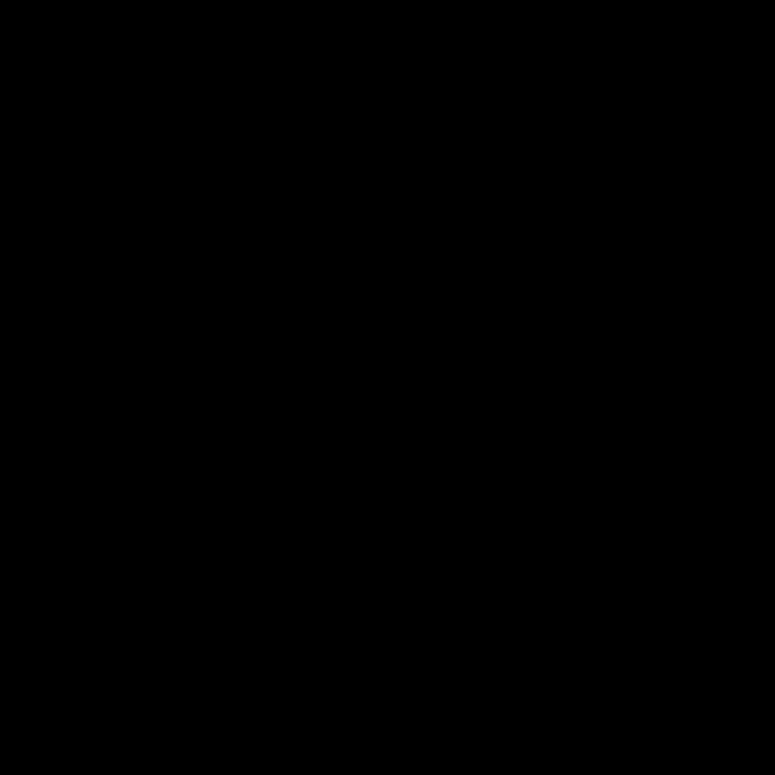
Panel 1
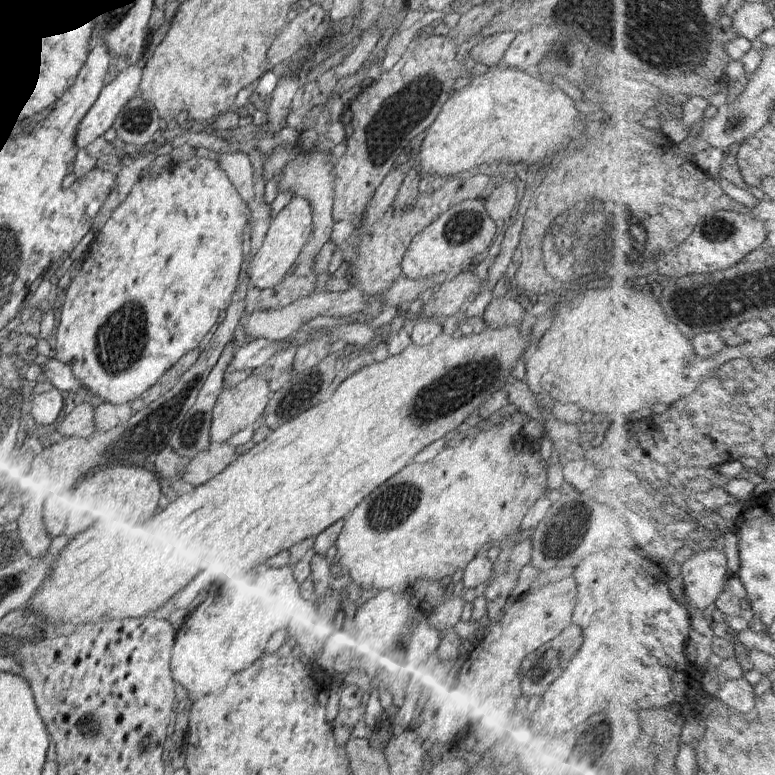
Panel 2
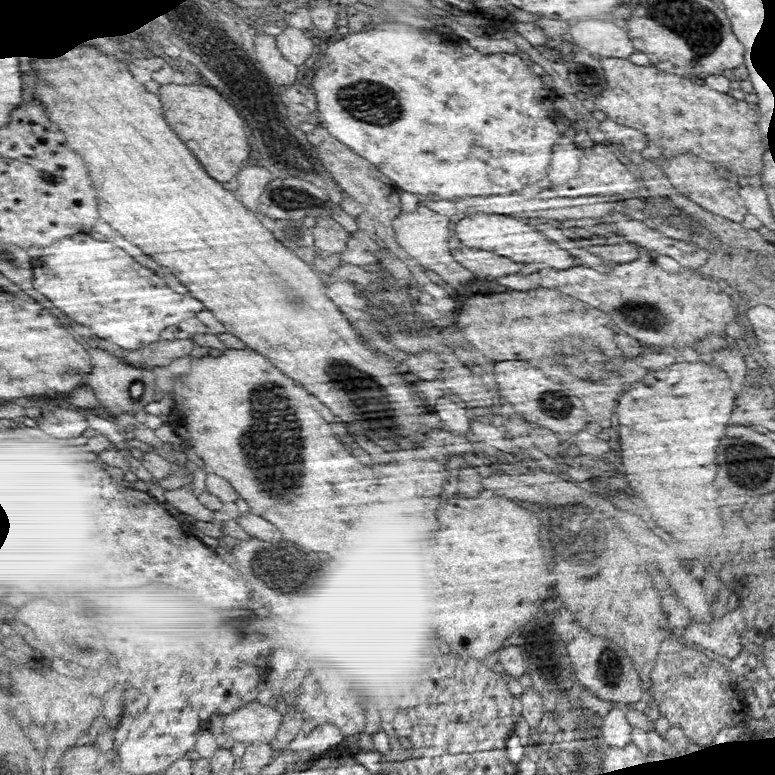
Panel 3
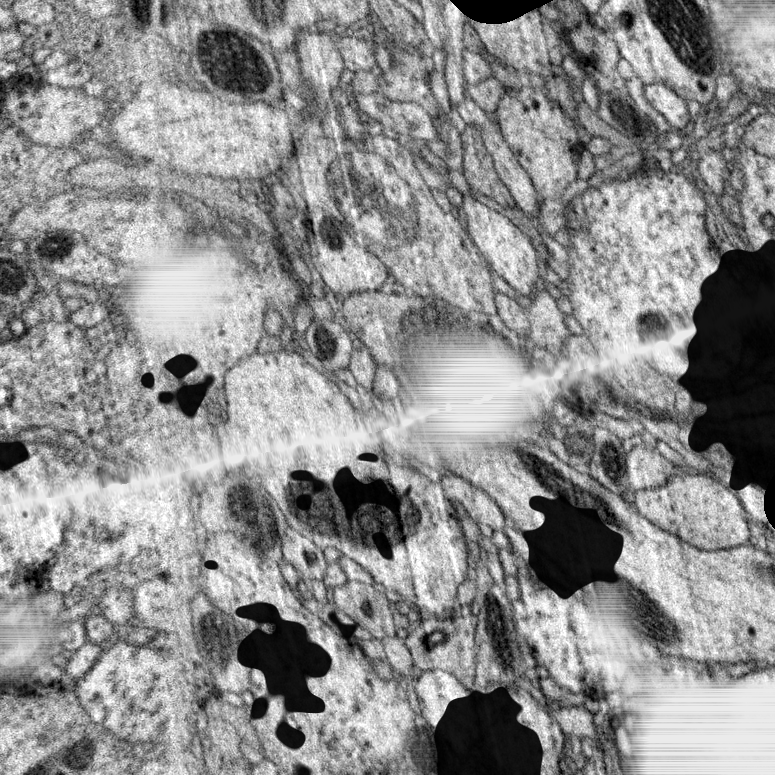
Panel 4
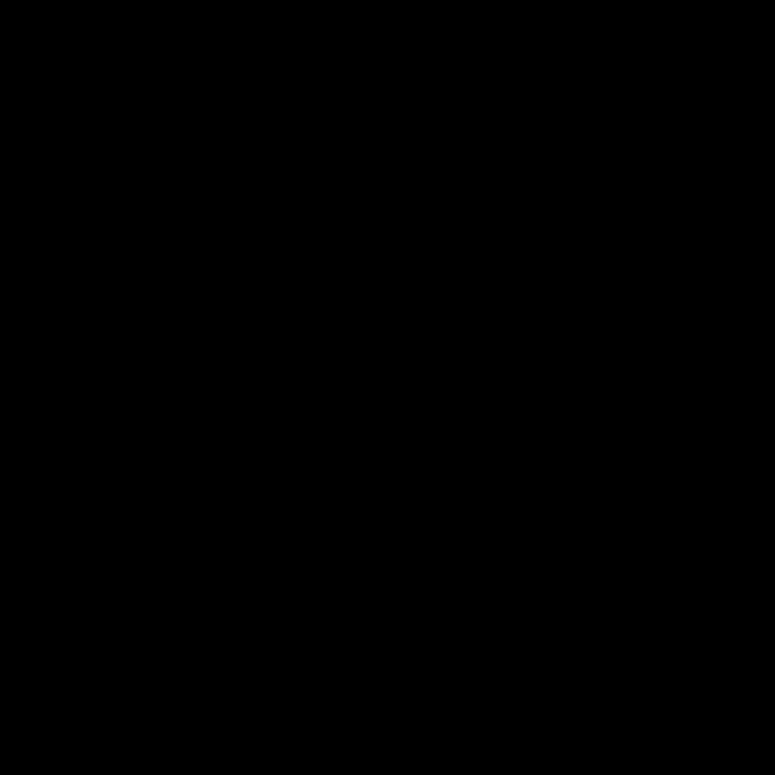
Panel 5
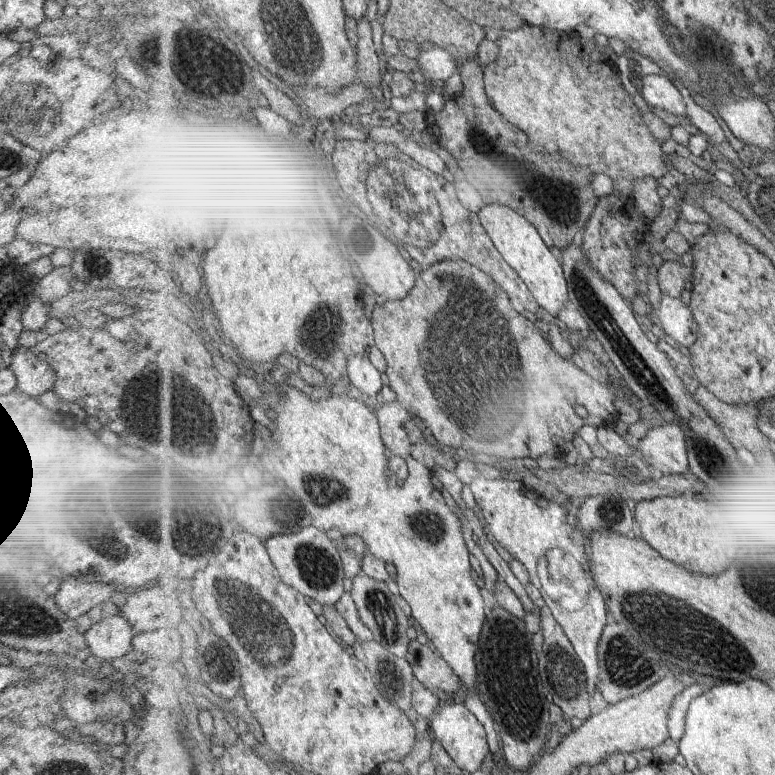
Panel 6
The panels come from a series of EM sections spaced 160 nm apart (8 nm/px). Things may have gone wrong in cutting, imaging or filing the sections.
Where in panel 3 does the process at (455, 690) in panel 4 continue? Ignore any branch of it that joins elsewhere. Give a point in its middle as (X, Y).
(63, 421)

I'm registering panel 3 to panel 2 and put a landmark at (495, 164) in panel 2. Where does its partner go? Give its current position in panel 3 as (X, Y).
(631, 433)

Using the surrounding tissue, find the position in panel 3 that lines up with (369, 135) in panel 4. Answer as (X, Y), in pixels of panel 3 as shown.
(637, 339)

